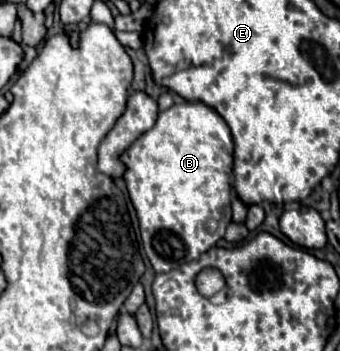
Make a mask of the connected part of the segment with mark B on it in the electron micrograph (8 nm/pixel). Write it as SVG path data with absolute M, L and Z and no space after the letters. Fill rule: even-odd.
M183 101L183 103L177 103L173 107L169 107L167 111L161 111L159 117L157 117L157 123L145 131L123 155L121 155L121 161L125 163L127 171L125 171L125 183L127 183L127 189L129 189L129 197L131 197L131 203L137 211L137 217L139 217L139 229L141 229L141 239L143 239L143 249L145 249L145 255L147 259L151 261L153 269L157 273L165 273L165 271L171 271L173 267L179 267L181 263L191 263L195 259L199 259L205 251L209 251L223 235L225 235L225 229L227 225L231 223L231 167L233 167L233 137L231 137L231 131L227 127L227 123L221 119L221 115L207 107L205 103L189 103L189 101ZM209 219L215 219L217 221L217 229L215 231L207 231L205 229L205 223Z

